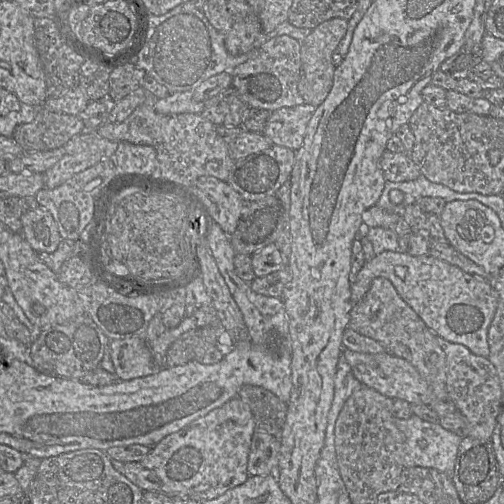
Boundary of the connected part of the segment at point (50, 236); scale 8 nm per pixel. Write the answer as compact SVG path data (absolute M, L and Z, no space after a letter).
M31 200L30 208L21 217L22 236L37 253L53 253L62 240L58 227L51 213L43 207L33 204Z

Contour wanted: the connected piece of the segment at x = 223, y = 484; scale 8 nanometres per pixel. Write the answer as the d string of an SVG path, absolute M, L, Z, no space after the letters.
M236 396L180 431L164 437L140 462L156 473L163 493L168 496L211 500L248 479L248 456L255 430L256 421L250 407Z

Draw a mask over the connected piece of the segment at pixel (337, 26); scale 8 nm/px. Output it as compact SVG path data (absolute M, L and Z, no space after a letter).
M332 18L312 29L311 33L301 43L302 66L298 81L298 92L306 104L317 108L328 96L333 86L333 77L336 68L332 63L332 53L344 37L347 27L348 20Z

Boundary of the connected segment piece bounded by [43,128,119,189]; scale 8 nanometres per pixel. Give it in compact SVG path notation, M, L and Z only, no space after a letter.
M85 128L63 146L66 155L43 173L45 188L54 189L101 160L113 158L118 143Z

